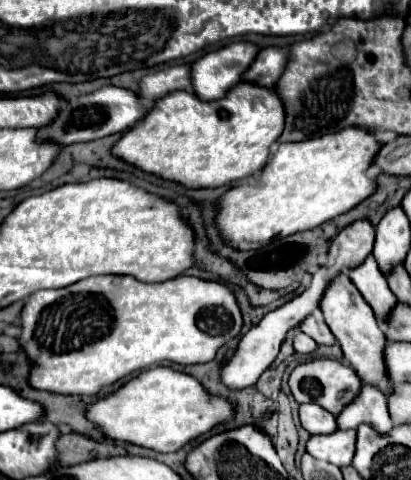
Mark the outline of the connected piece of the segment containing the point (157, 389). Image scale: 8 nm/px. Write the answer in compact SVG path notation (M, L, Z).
M164 366L140 372L138 376L130 378L126 384L122 384L116 392L106 394L104 398L96 400L94 404L90 404L86 408L86 418L90 422L94 422L94 426L104 434L104 438L114 440L114 442L142 446L142 448L148 448L154 452L176 452L190 440L212 430L216 424L226 422L232 414L234 414L234 406L230 406L228 400L224 400L220 396L206 394L206 390L202 388L200 382L196 382L196 378L192 378L184 372L176 372L172 368L164 368Z

